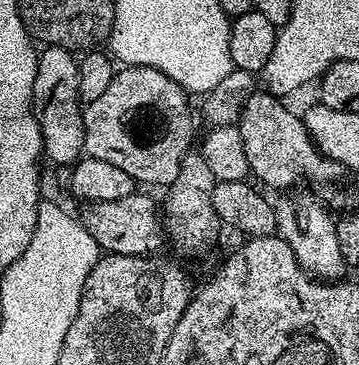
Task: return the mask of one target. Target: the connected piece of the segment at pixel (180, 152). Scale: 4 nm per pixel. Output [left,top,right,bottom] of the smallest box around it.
[82,66,194,189]

